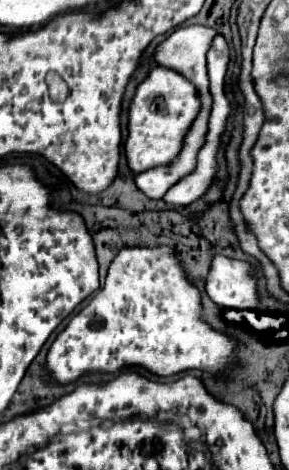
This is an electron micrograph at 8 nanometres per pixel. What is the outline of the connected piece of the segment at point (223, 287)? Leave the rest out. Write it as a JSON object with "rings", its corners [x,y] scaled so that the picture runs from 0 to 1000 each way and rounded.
{"rings":[[[737,543],[709,594],[709,619],[737,645],[779,657],[896,657],[875,568],[772,543]]]}

